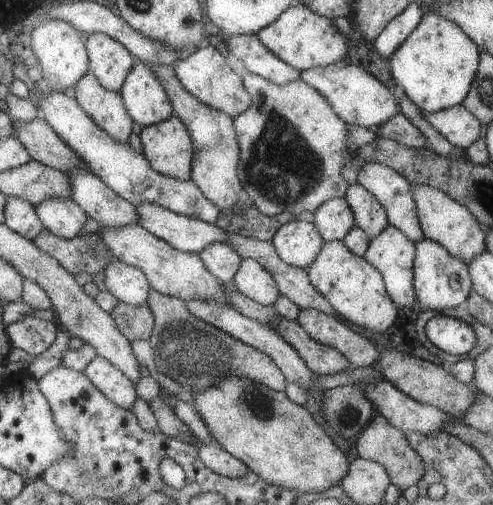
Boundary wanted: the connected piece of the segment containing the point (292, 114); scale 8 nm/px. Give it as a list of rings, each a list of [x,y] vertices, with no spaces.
[[[247,72],[241,78],[241,83],[249,93],[251,105],[232,118],[240,150],[236,171],[243,191],[253,206],[265,216],[275,216],[282,212],[298,216],[302,212],[315,212],[329,199],[344,197],[348,186],[340,177],[340,170],[354,154],[347,150],[347,131],[350,127],[335,115],[327,99],[301,79],[275,85]]]

